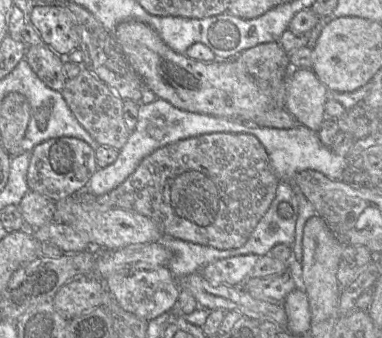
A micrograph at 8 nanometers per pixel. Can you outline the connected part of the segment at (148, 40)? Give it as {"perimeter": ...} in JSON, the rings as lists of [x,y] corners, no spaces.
{"perimeter":[[[134,20],[120,23],[113,32],[113,36],[144,85],[150,88],[157,98],[162,98],[179,109],[226,118],[235,123],[249,123],[271,106],[278,106],[272,105],[272,100],[258,87],[239,58],[216,59],[213,62],[191,59],[185,53],[179,54],[169,48],[149,25]]]}

